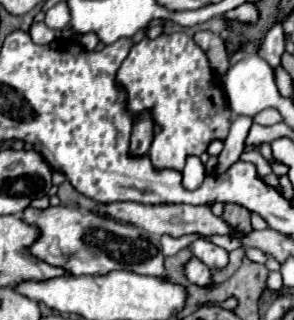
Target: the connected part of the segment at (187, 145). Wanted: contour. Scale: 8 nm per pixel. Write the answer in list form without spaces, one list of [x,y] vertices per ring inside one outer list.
[[[184,32],[160,34],[158,38],[144,38],[142,42],[134,44],[128,58],[120,66],[118,84],[128,90],[128,108],[132,110],[132,114],[136,116],[142,110],[148,110],[148,112],[152,112],[152,118],[160,126],[160,132],[156,134],[154,144],[150,146],[150,152],[148,152],[152,166],[156,170],[166,170],[166,168],[182,170],[186,156],[190,156],[190,154],[200,156],[214,138],[224,140],[228,136],[232,112],[228,108],[224,92],[222,92],[220,84],[216,82],[214,72],[208,66],[206,54],[200,50],[200,46],[196,46],[192,36],[188,36]]]

